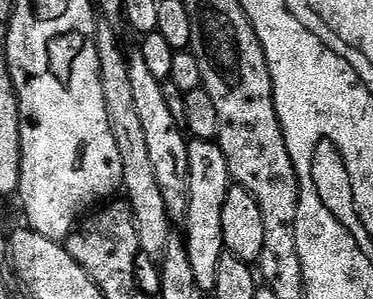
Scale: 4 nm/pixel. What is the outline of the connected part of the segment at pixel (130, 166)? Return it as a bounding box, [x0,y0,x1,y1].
[95,19,174,259]

